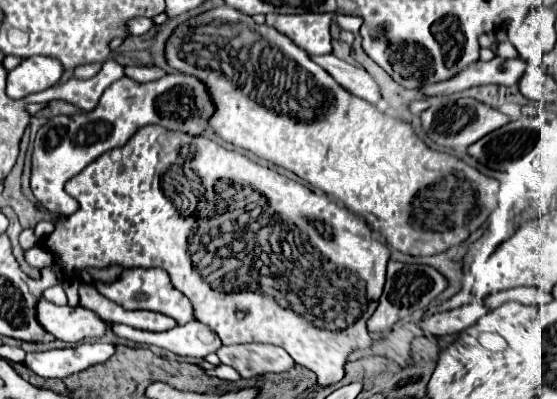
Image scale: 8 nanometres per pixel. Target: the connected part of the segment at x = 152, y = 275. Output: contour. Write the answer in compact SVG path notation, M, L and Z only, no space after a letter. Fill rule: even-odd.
M124 268L122 274L118 276L118 280L110 282L110 284L98 282L87 270L84 270L79 275L79 283L82 286L94 286L102 296L106 296L108 300L112 300L128 310L154 310L154 312L172 316L178 324L186 324L186 322L194 320L192 302L178 288L174 288L170 276L162 268Z

